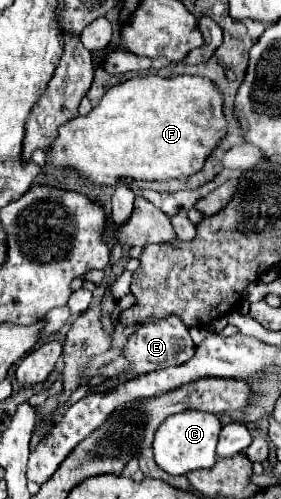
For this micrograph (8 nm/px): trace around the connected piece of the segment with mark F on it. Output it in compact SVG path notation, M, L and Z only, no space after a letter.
M148 74L148 76L138 76L132 80L126 80L122 84L112 86L104 98L100 100L100 104L88 114L88 116L76 116L74 120L70 120L70 124L64 124L64 128L58 134L58 140L54 140L54 144L48 148L48 158L58 166L58 168L74 168L80 176L88 178L94 184L106 184L112 186L120 180L168 180L168 178L178 178L184 180L192 174L196 174L206 158L212 154L212 150L218 146L218 142L226 136L226 118L224 118L224 94L218 90L218 86L204 76L174 76L174 78L162 78L158 74Z

